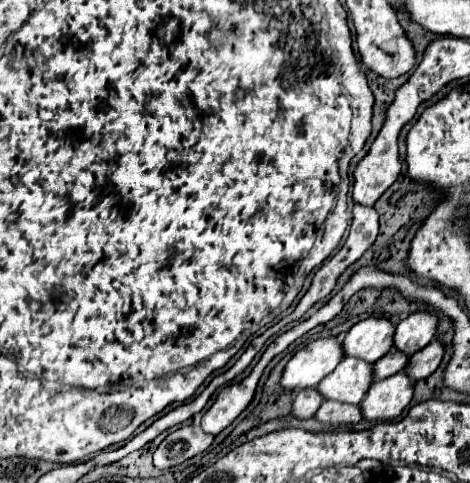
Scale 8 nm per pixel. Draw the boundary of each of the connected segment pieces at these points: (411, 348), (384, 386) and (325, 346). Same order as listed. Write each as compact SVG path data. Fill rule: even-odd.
M426 312L410 314L396 326L394 348L412 356L414 352L418 352L430 344L430 340L434 338L434 332L436 332L436 324L438 324L438 320L432 314L426 314Z
M398 372L390 378L372 382L364 400L360 402L362 418L368 422L382 422L398 418L412 400L412 380Z
M320 338L298 350L286 364L280 386L286 390L316 388L342 360L342 348L336 338Z

